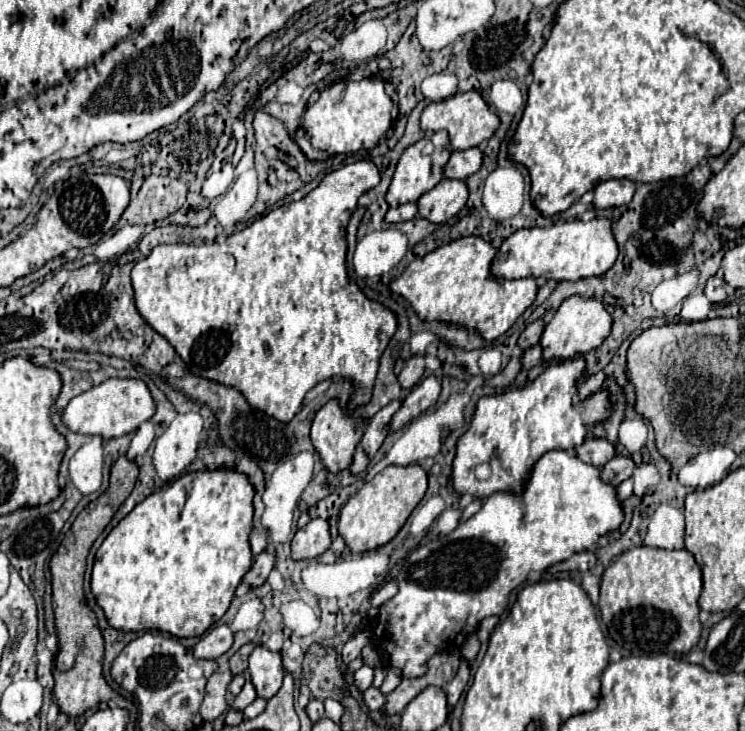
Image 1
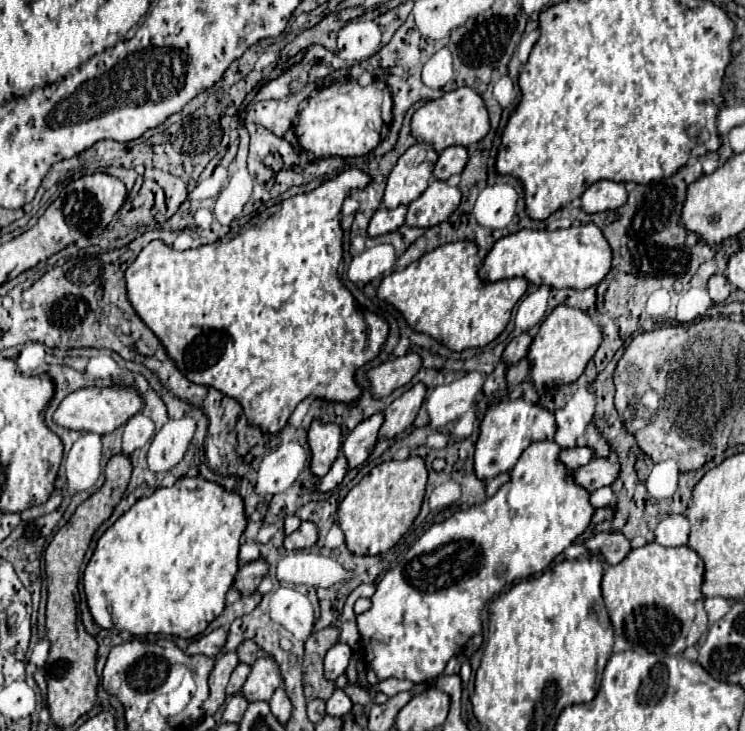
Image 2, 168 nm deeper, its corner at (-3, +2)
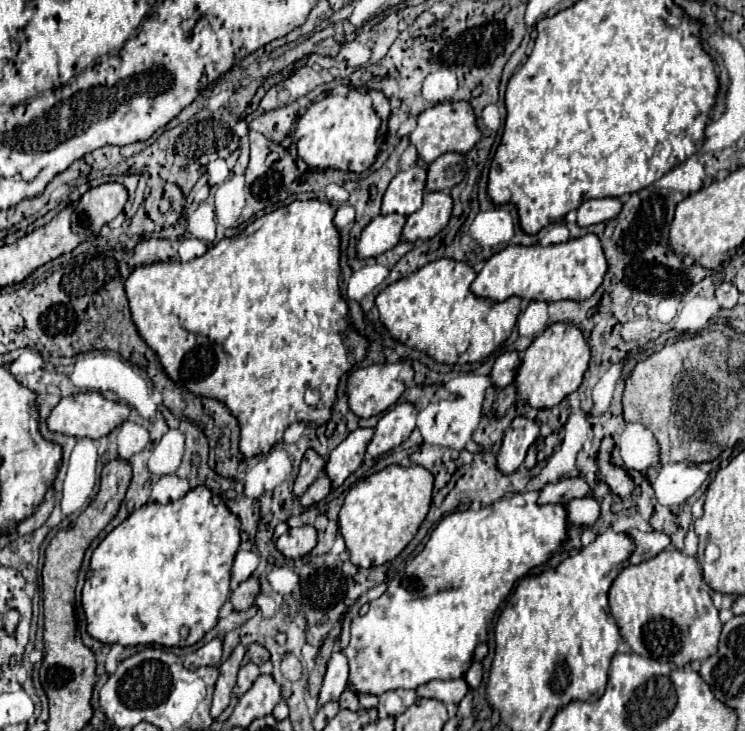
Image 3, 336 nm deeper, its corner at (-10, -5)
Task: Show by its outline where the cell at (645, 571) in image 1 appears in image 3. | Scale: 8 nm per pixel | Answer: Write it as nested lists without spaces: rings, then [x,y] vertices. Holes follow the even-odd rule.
[[[664,550],[644,564],[626,566],[612,582],[608,598],[612,616],[632,652],[684,666],[692,660],[706,660],[718,650],[722,622],[709,593],[696,558],[680,550]]]

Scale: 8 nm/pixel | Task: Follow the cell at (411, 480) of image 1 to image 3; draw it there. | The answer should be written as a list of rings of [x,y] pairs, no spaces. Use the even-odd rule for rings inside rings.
[[[386,466],[384,470],[368,476],[344,500],[338,516],[340,534],[346,540],[350,558],[360,568],[380,566],[394,560],[408,542],[416,536],[432,504],[434,476],[422,466]]]

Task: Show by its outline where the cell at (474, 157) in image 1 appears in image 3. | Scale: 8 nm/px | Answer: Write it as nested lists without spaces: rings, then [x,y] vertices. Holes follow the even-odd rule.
[[[448,152],[442,154],[440,158],[436,158],[430,166],[428,166],[428,182],[426,182],[426,190],[434,192],[434,190],[450,190],[456,184],[460,184],[466,176],[466,162],[462,154],[456,152]]]

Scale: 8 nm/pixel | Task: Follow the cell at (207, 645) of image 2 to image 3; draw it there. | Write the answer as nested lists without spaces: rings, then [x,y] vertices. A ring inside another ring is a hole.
[[[214,638],[202,648],[190,652],[184,658],[184,666],[188,670],[196,670],[200,666],[220,666],[220,658],[222,658],[222,638]]]

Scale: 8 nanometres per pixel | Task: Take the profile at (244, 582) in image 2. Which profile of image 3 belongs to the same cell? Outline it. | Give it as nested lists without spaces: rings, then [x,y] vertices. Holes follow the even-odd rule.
[[[250,576],[230,596],[230,602],[232,602],[234,610],[248,610],[250,606],[254,606],[254,600],[256,600],[258,592],[260,592],[260,582],[258,582],[258,578]]]

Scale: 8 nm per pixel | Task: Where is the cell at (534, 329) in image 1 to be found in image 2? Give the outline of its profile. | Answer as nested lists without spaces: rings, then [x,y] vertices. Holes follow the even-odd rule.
[[[521,333],[519,337],[513,337],[511,343],[505,347],[503,351],[503,361],[507,365],[513,365],[517,363],[519,359],[523,359],[527,355],[527,349],[529,349],[529,343],[531,343],[531,335],[529,333]]]

